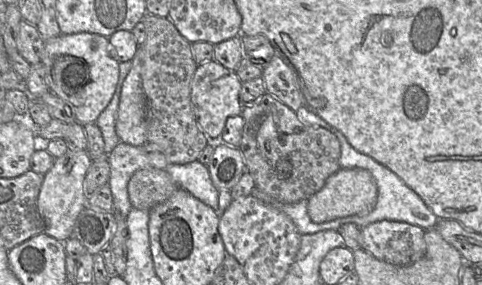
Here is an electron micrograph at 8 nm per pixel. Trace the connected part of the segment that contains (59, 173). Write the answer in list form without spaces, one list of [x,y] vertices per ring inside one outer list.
[[[87,151],[71,152],[55,159],[53,167],[44,175],[38,196],[38,209],[45,221],[44,233],[58,241],[72,238],[80,213],[87,207],[84,180],[92,159]]]

